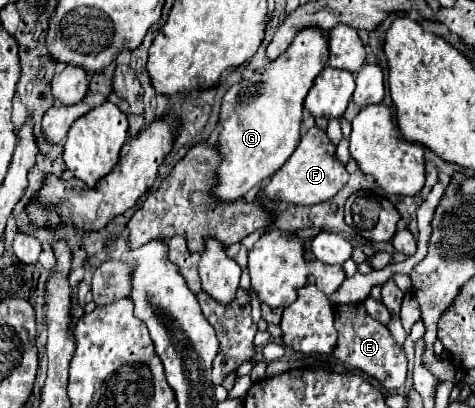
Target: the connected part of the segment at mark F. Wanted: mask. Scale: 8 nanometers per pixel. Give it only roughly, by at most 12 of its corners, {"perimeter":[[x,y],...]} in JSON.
{"perimeter":[[311,127],[263,193],[299,205],[349,179],[325,129]]}

